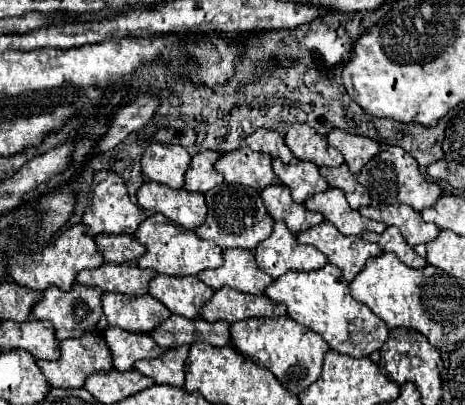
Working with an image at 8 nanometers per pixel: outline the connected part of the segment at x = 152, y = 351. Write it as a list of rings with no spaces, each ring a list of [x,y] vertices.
[[[107,327],[105,339],[113,353],[113,367],[123,371],[133,369],[133,363],[139,359],[153,359],[159,357],[163,351],[167,351],[159,347],[151,335],[131,333],[121,327]]]

